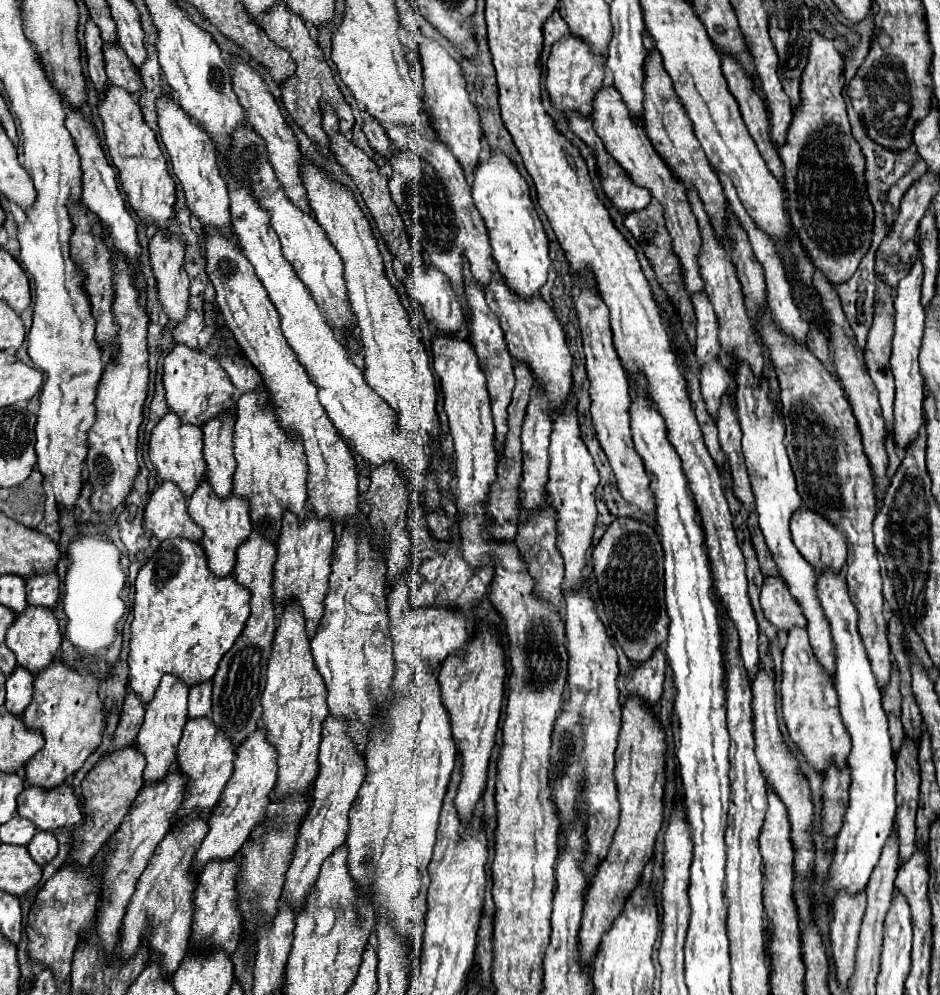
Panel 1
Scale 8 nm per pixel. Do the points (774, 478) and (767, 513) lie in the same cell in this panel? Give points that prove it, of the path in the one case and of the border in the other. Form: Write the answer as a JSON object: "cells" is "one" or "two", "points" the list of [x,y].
{"cells":"one","points":[[769,496]]}

